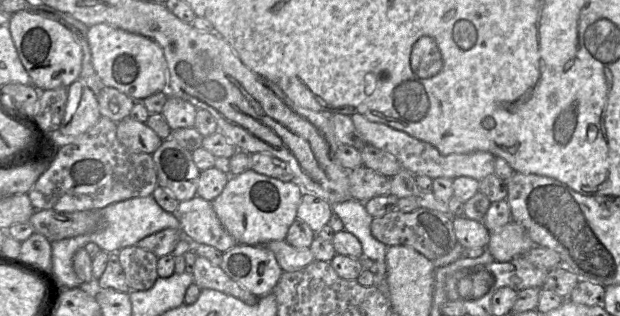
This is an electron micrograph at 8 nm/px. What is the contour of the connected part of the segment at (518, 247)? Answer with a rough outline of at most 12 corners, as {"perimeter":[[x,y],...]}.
{"perimeter":[[510,221],[491,231],[486,249],[508,262],[535,246],[526,230]]}

